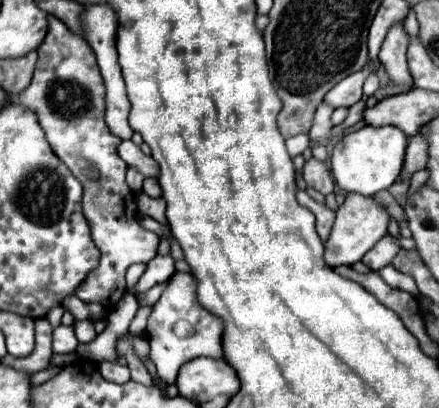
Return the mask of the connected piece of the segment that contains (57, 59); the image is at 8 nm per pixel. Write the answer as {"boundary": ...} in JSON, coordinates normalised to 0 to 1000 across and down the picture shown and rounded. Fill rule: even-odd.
{"boundary":[[[107,39],[107,54],[112,74],[84,123],[89,147],[75,196],[39,240],[52,260],[84,275],[121,373],[189,451],[189,525],[212,559],[212,593],[230,632],[226,652],[198,672],[171,721],[189,740],[216,740],[253,760],[285,721],[285,662],[308,642],[353,632],[362,578],[312,549],[308,475],[285,451],[289,402],[267,377],[276,338],[257,333],[239,304],[239,206],[212,123],[185,88],[162,83],[134,44]]]}

